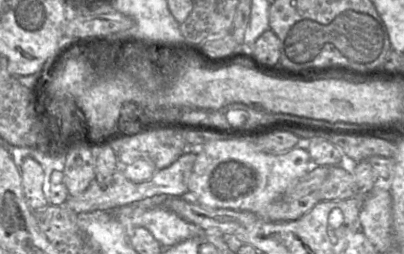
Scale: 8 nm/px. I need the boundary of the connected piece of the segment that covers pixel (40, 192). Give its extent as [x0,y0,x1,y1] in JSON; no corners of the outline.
[20,156,48,212]

